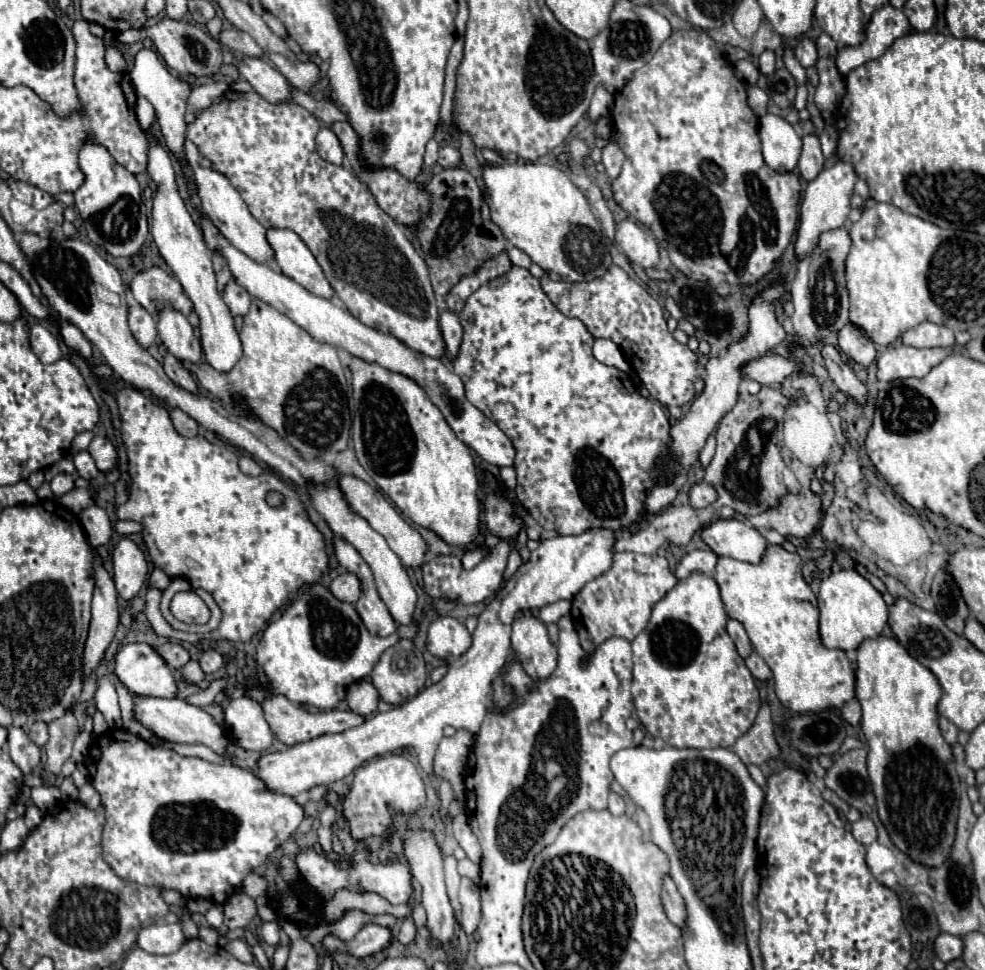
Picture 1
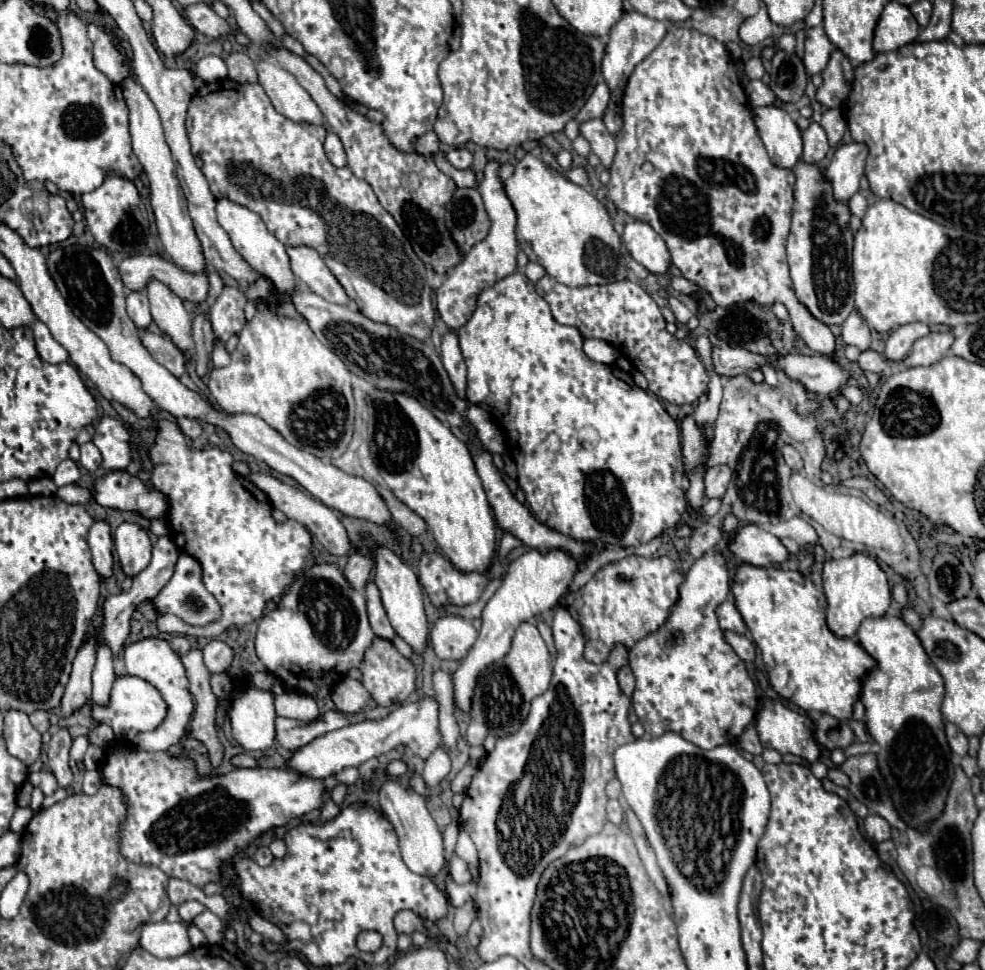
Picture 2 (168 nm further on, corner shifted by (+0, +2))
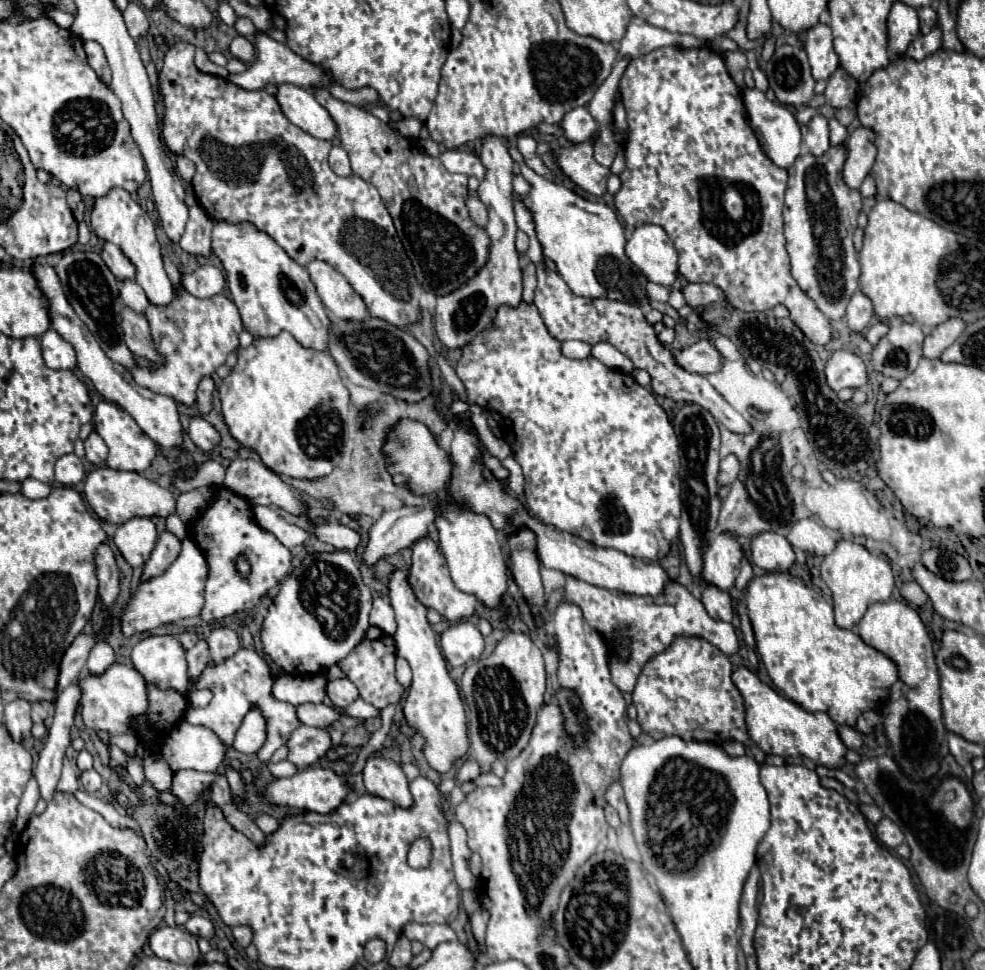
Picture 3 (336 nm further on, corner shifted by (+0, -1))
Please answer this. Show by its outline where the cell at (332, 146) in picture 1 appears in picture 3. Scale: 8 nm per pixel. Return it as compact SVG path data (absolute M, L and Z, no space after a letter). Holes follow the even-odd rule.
M333 146L329 152L329 166L335 174L339 176L349 176L351 174L351 166L349 166L349 156L341 146Z

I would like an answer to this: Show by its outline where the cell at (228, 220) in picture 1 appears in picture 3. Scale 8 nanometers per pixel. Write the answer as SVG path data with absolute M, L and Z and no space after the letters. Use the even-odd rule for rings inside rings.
M217 220L213 226L213 252L223 262L223 268L227 272L227 284L229 284L233 302L239 308L245 330L249 330L253 336L275 336L281 330L287 330L303 346L313 350L327 350L325 336L327 336L329 316L309 280L307 270L301 264L297 264L293 258L289 258L287 252L267 232L259 230L251 222Z

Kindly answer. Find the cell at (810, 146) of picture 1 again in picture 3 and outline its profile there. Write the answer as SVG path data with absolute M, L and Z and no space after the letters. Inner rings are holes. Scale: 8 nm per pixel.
M817 114L811 118L811 122L807 124L809 132L803 138L805 150L811 152L813 156L821 156L829 150L829 126L827 126L827 118Z

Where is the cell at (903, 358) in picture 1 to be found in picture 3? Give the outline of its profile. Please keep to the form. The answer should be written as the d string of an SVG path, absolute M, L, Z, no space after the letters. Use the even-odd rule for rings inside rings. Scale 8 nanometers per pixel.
M947 320L945 324L935 326L933 332L923 342L923 356L929 360L939 358L943 350L949 348L949 344L953 344L961 336L963 330L965 330L963 320Z

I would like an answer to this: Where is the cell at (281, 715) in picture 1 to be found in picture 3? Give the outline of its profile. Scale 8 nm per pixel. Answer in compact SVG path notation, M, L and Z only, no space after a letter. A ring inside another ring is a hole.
M307 726L295 728L287 740L287 760L299 768L311 766L319 758L323 758L323 754L331 748L331 736L325 728L305 728Z

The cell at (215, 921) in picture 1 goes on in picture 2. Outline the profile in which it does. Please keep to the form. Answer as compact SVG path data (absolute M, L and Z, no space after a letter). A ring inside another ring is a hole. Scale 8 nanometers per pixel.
M203 911L191 923L203 931L203 935L207 937L207 941L211 945L223 945L223 941L225 941L225 937L223 937L223 923L219 921L219 917L215 913Z

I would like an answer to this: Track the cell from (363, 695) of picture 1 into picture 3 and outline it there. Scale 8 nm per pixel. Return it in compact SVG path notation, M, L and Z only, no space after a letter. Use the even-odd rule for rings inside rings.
M343 678L327 682L327 696L337 710L345 710L349 704L353 704L359 698L359 692L351 680Z

